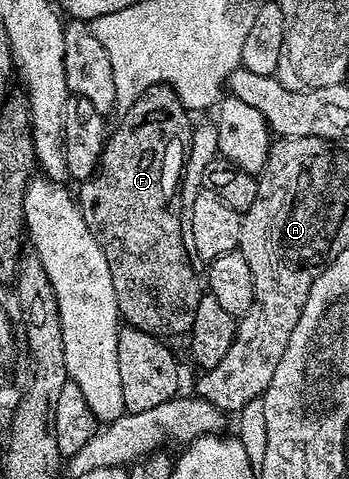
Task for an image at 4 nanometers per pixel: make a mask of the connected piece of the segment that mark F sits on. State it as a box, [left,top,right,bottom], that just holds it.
[77,88,204,340]

